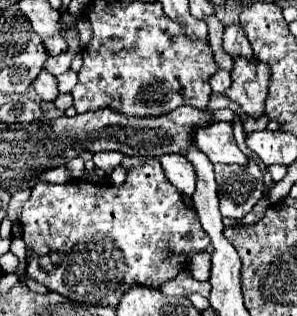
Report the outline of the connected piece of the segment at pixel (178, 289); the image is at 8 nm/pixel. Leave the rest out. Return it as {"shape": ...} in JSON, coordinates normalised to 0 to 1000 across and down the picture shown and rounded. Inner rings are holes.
{"shape":[[[603,864],[589,883],[562,889],[535,921],[562,940],[630,940],[636,927],[670,927],[684,940],[704,940],[710,896],[677,896],[677,889],[657,889],[630,864]]]}

